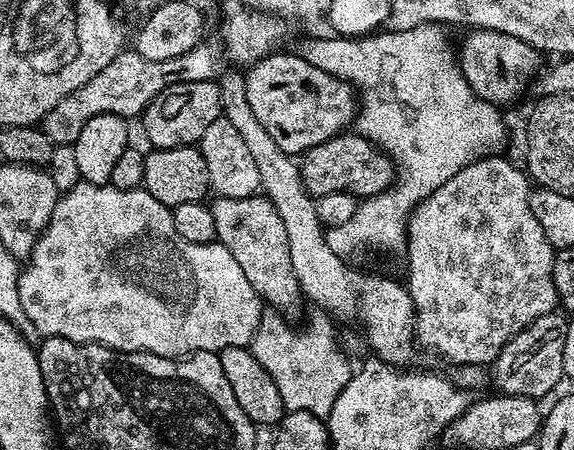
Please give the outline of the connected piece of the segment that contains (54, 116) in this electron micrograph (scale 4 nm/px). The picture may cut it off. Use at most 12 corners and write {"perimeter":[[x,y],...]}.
{"perimeter":[[208,42],[153,62],[121,50],[46,113],[53,144],[98,114],[136,118],[162,90],[216,80]]}

